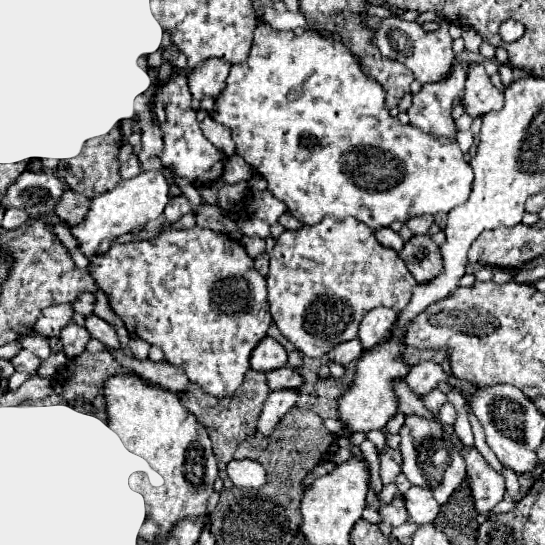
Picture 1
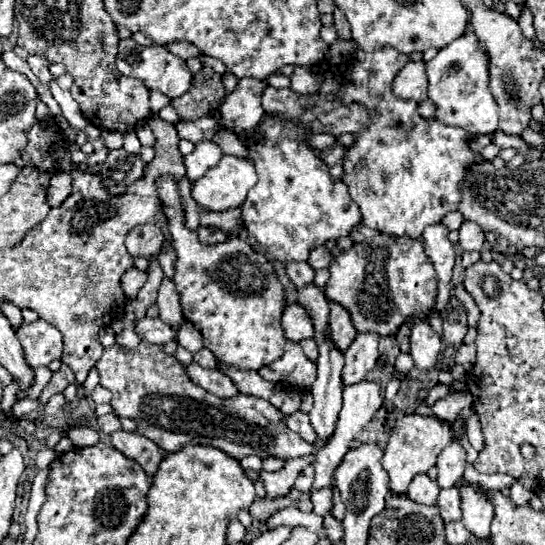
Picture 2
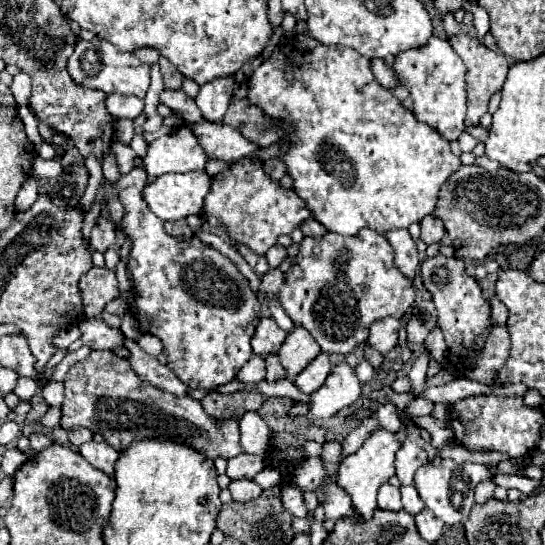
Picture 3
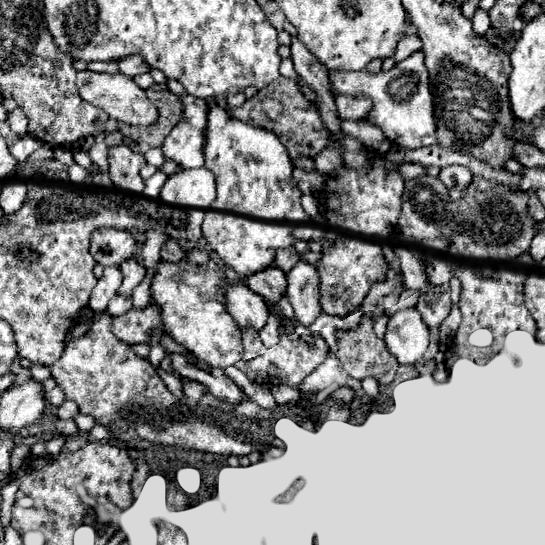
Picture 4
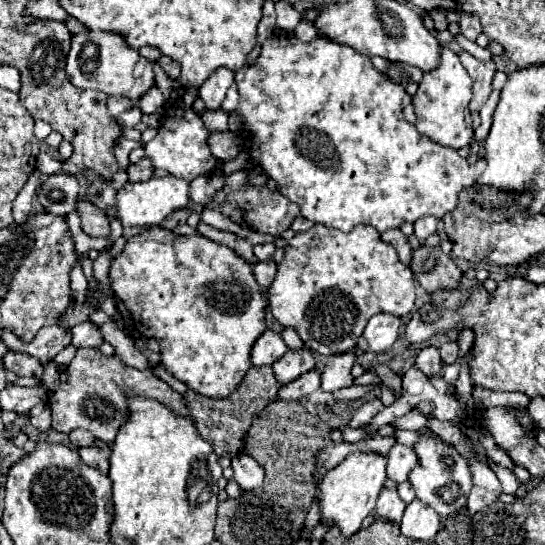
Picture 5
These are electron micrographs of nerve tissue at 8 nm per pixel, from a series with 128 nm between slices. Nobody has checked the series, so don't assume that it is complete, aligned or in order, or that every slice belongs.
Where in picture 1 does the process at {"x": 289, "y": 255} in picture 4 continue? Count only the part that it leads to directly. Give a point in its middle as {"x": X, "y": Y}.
{"x": 255, "y": 246}

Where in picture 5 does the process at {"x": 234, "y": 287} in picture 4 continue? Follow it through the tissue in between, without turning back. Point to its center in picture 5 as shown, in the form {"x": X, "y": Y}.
{"x": 267, "y": 350}

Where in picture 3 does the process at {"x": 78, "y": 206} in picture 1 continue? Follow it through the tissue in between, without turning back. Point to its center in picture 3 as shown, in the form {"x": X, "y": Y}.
{"x": 105, "y": 235}

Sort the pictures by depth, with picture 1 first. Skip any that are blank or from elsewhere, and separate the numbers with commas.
1, 5, 3, 2, 4

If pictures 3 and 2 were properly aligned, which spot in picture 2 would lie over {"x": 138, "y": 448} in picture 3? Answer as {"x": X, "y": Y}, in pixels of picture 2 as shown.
{"x": 169, "y": 442}

